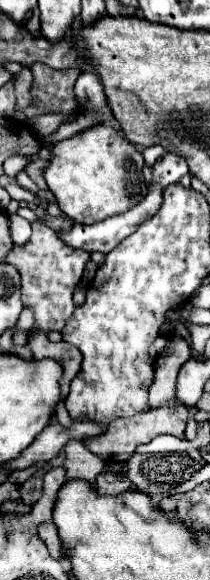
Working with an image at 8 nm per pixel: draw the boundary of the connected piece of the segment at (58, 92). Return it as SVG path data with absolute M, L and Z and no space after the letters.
M34 63L30 67L34 75L34 103L40 103L44 111L60 111L60 113L72 113L74 101L72 101L72 87L74 81L80 75L80 69L66 69L56 71L48 65Z

